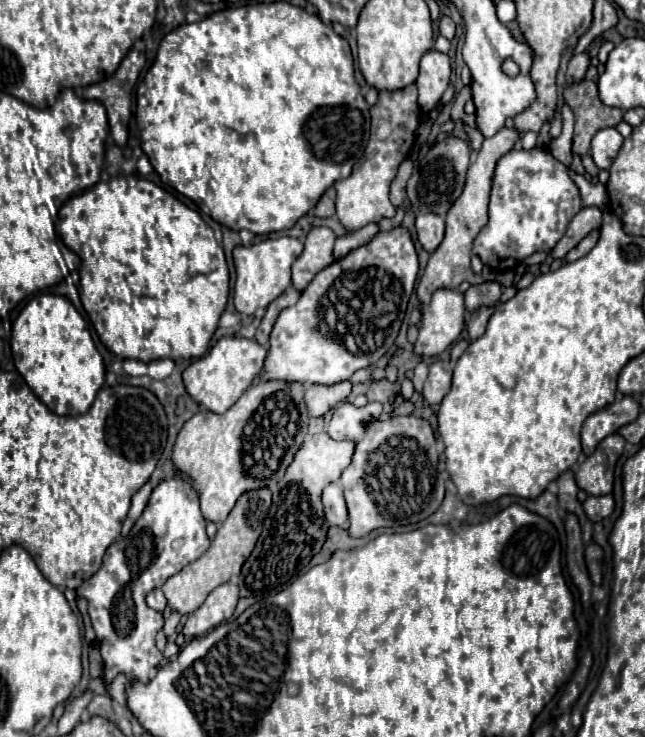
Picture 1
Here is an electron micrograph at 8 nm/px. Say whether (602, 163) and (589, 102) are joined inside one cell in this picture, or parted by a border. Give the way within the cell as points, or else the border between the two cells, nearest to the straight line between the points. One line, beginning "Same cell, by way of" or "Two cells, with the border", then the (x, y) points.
Two cells, with the border (589, 153), (591, 141), (592, 138), (595, 136), (595, 133), (598, 133), (601, 129), (606, 129), (610, 126), (617, 128)

